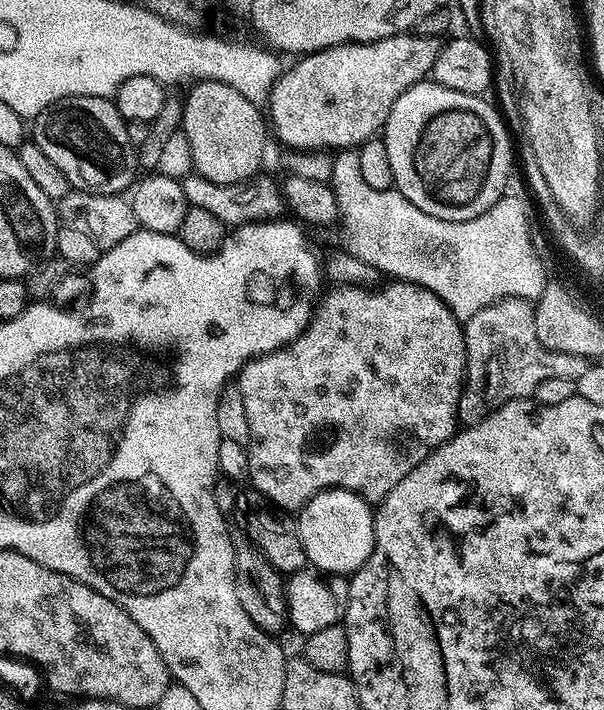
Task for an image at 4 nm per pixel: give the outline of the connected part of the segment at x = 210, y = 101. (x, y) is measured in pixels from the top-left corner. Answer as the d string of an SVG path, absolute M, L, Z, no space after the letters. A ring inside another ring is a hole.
M202 80L191 85L193 87L188 92L188 97L183 97L184 105L184 122L182 130L186 134L186 138L190 138L190 151L194 154L194 169L199 175L210 178L210 182L218 182L219 184L237 184L243 180L251 180L253 176L261 171L260 168L264 164L264 151L268 148L268 132L270 136L270 128L266 123L266 116L260 113L261 109L254 102L250 102L250 98L242 98L242 94L238 94L238 90L233 90L230 86L226 86L226 82L214 82L213 80Z

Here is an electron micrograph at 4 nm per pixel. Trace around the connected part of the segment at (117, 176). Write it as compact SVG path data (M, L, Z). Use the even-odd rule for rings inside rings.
M67 96L42 110L31 121L30 140L66 174L69 185L78 192L110 194L118 196L127 193L137 183L138 148L130 142L128 121L116 109L115 103L107 96Z

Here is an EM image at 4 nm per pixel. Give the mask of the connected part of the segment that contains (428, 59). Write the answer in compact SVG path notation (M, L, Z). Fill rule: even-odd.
M401 34L373 40L370 44L339 44L301 55L297 59L300 61L289 72L288 69L281 71L280 79L272 88L268 107L272 110L270 122L275 135L277 132L279 138L294 150L356 148L373 139L388 121L394 102L398 102L410 86L420 83L431 73L441 47L441 41L434 36Z

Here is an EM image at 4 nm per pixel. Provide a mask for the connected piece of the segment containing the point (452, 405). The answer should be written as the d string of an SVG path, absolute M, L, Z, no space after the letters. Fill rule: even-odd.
M393 279L385 288L379 286L336 286L328 297L315 305L303 331L291 343L263 355L252 357L238 373L238 387L242 403L246 406L246 422L250 422L250 474L248 480L268 500L297 500L303 502L314 498L328 488L345 488L360 493L369 502L379 502L434 451L458 431L460 395L464 392L464 372L468 368L466 342L461 321L430 290L406 280Z

